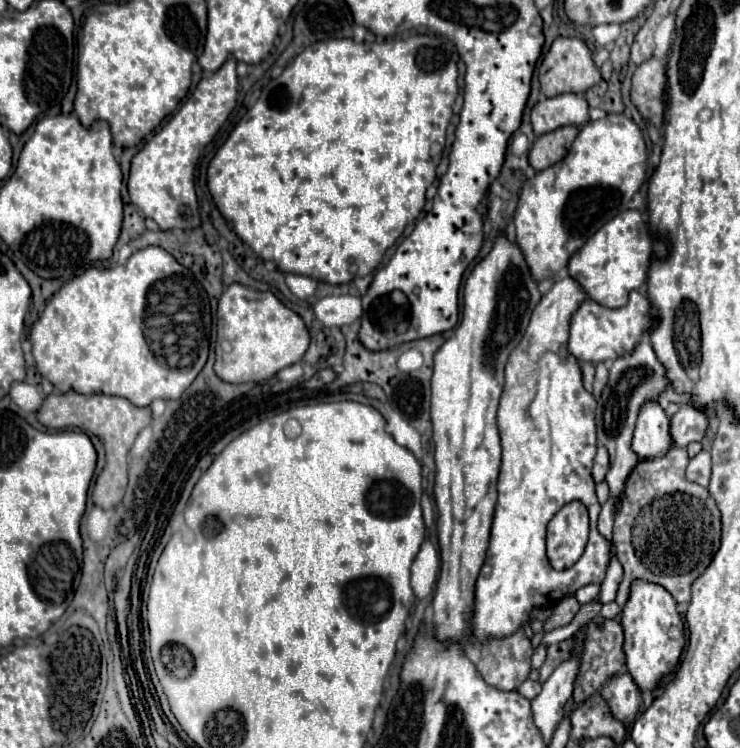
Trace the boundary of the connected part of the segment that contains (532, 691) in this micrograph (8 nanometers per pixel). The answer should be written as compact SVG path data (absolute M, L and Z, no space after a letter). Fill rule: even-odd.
M526 680L522 686L520 686L520 690L518 690L520 694L524 694L528 700L532 700L532 698L536 698L538 694L540 694L540 682L532 682L532 680Z

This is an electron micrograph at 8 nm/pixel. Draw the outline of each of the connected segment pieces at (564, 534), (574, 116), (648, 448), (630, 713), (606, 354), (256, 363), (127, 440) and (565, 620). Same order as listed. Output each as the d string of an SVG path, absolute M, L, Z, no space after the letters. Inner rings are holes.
M568 502L546 530L546 554L554 570L576 564L588 542L588 510L582 502Z
M560 94L546 98L532 108L532 130L534 134L546 134L558 126L582 126L588 122L588 102L580 94Z
M656 400L642 404L636 430L632 438L632 450L638 458L654 458L664 454L672 446L672 436L668 434L668 416Z
M620 672L614 678L610 678L600 688L600 696L606 700L612 716L618 722L622 722L626 728L630 728L642 704L640 688L632 680L630 672Z
M632 290L628 296L626 306L622 308L606 308L598 302L586 298L580 308L572 316L570 324L570 340L568 340L568 352L578 362L604 362L604 360L616 360L624 352L632 352L636 342L640 342L640 334L648 332L652 328L652 320L648 316L648 298L640 292Z
M230 284L218 302L214 372L230 384L262 382L278 370L300 362L308 350L310 336L302 318L288 310L272 292L254 292L242 284Z
M68 390L66 394L50 394L44 398L42 408L36 412L36 418L42 426L50 430L60 430L60 428L82 428L86 432L96 434L104 448L106 448L106 466L102 474L96 478L92 500L96 506L108 510L120 504L126 482L128 482L128 450L136 438L136 434L150 424L152 410L148 406L138 408L126 398L118 396L106 396L106 394L90 394L82 396L74 390Z
M564 596L564 598L554 606L554 614L552 614L548 620L544 620L542 630L544 630L544 632L550 632L550 630L554 630L554 628L560 628L560 626L570 624L578 610L580 610L578 600L576 600L574 596Z

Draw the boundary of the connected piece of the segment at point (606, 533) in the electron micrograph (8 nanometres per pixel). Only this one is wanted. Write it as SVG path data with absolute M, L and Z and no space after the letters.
M609 499L602 505L601 512L598 517L597 528L601 535L612 541L612 530L615 519L614 501Z

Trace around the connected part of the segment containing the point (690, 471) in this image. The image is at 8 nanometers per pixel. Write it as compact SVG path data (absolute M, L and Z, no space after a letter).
M702 450L694 458L690 458L690 464L686 468L686 478L704 488L708 486L710 482L710 452L708 450Z

